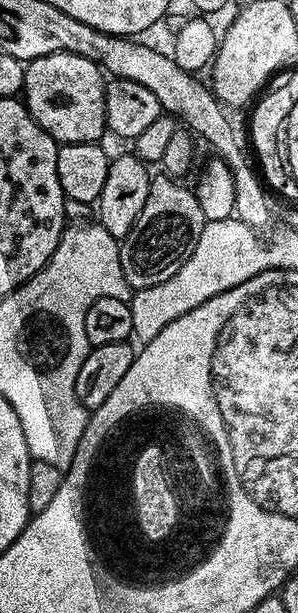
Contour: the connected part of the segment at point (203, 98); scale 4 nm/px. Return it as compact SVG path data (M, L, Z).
M78 22L78 28L82 28L82 32L22 32L22 52L44 52L48 55L48 50L54 51L54 48L66 46L70 48L70 53L88 58L111 77L138 82L148 87L167 115L172 115L179 121L184 120L185 127L193 135L202 135L217 151L215 153L229 166L236 186L235 215L252 229L263 231L262 228L272 220L263 183L253 165L242 162L243 156L240 156L232 132L228 128L229 115L224 112L226 110L213 91L198 81L193 73L177 66L169 53L164 54L131 37L108 35L86 23Z

